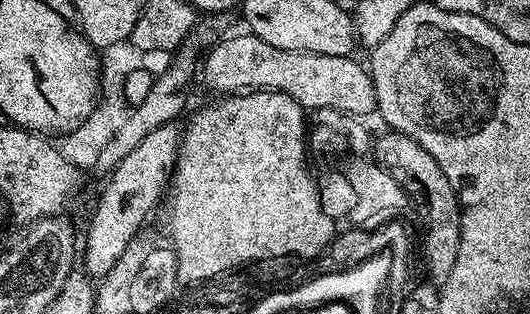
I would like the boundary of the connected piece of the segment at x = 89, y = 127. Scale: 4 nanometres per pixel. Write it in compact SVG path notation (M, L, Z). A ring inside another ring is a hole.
M120 40L119 43L114 43L100 51L101 77L98 105L80 127L73 129L70 133L57 134L51 140L53 150L59 152L64 161L75 169L81 169L81 167L97 168L101 154L107 151L107 136L113 134L113 130L118 125L117 121L121 120L127 112L125 83L140 69L141 55L140 50L129 40Z

